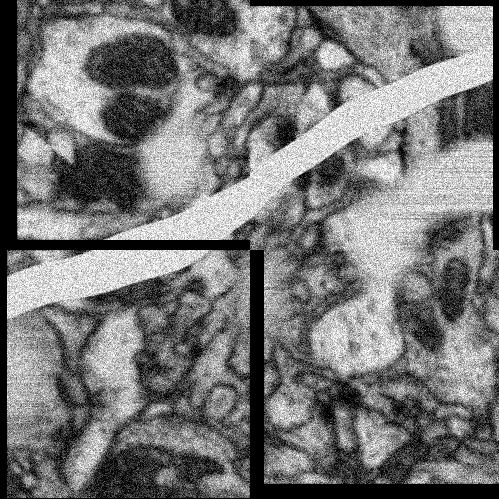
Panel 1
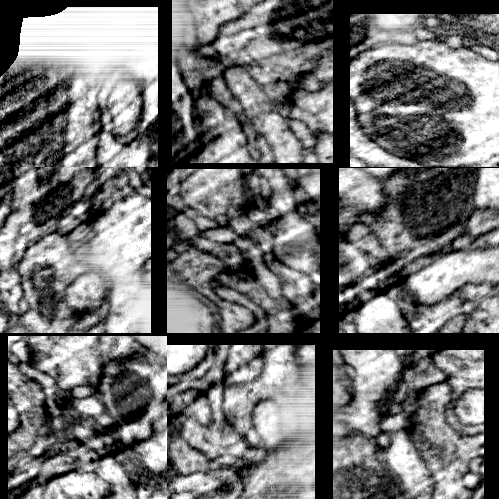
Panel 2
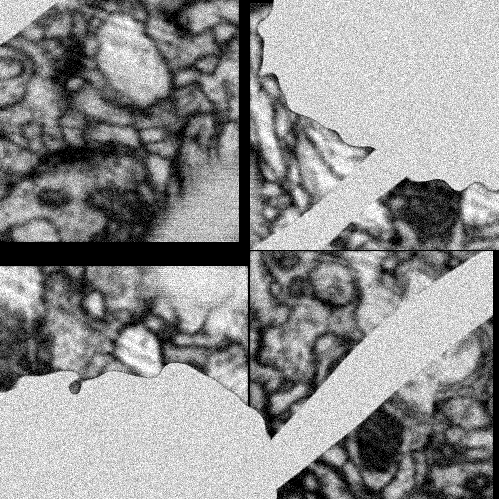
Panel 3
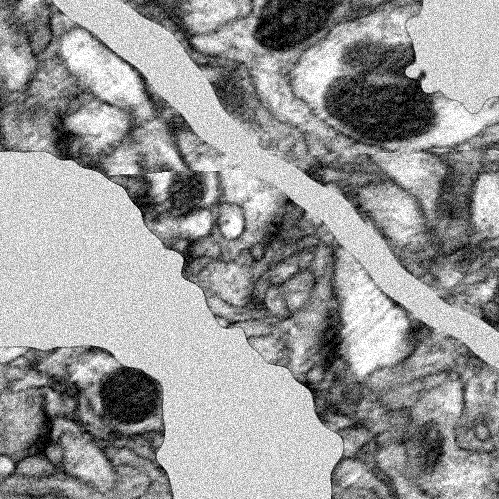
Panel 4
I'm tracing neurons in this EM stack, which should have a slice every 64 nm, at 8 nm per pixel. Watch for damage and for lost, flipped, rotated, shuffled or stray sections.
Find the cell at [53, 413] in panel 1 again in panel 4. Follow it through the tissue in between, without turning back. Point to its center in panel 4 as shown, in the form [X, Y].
[466, 484]

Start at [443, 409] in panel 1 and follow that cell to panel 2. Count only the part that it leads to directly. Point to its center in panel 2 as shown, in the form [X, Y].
[84, 392]

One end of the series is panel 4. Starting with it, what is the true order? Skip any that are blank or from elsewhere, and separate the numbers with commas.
4, 3, 2, 1

